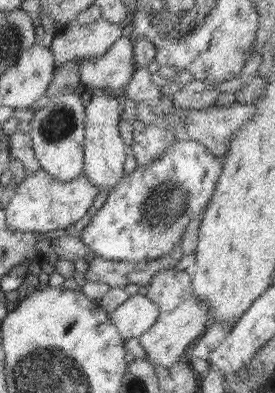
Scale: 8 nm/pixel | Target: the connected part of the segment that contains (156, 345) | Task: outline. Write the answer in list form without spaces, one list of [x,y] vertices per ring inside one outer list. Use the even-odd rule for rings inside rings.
[[[175,268],[158,271],[150,281],[146,296],[159,306],[157,321],[138,338],[145,351],[145,359],[155,366],[168,368],[179,362],[185,349],[189,349],[209,326],[208,307],[192,292],[192,279],[185,271]]]

